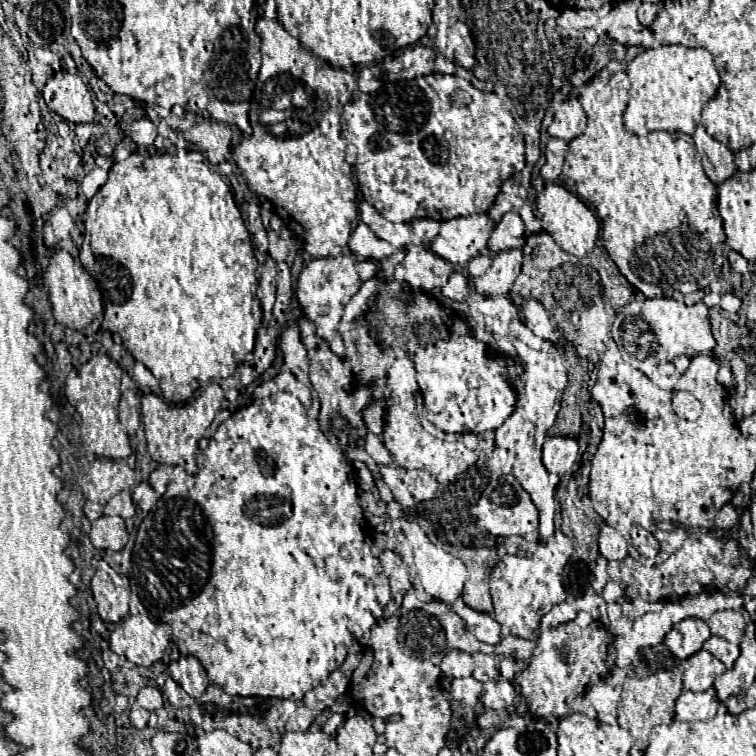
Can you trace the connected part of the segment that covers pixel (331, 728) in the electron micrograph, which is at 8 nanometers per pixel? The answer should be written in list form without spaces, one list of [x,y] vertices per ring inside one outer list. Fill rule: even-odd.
[[[334,713],[325,722],[322,730],[328,735],[335,734],[337,728],[343,723],[345,717],[343,715]]]

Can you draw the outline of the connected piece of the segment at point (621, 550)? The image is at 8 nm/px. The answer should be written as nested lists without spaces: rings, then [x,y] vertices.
[[[602,524],[598,536],[598,552],[604,560],[622,560],[626,556],[626,542],[616,530]]]

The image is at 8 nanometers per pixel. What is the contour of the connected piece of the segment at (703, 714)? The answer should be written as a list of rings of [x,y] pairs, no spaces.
[[[712,688],[700,692],[700,694],[684,690],[676,698],[674,716],[676,716],[676,720],[684,720],[684,722],[710,720],[710,718],[714,718],[714,714],[716,714],[718,708],[720,708],[720,700],[716,698],[716,694],[714,694]]]

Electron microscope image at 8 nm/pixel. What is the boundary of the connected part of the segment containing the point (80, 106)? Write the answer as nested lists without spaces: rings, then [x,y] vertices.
[[[70,72],[54,74],[44,84],[42,98],[48,112],[64,122],[70,124],[94,122],[92,96],[78,74]]]

